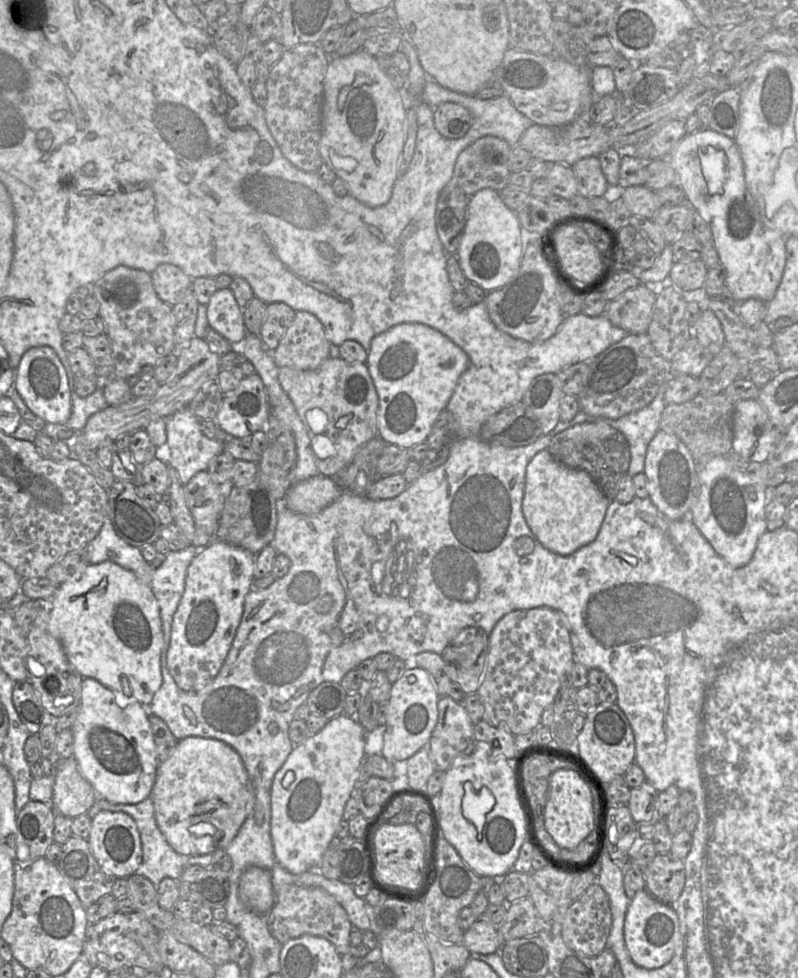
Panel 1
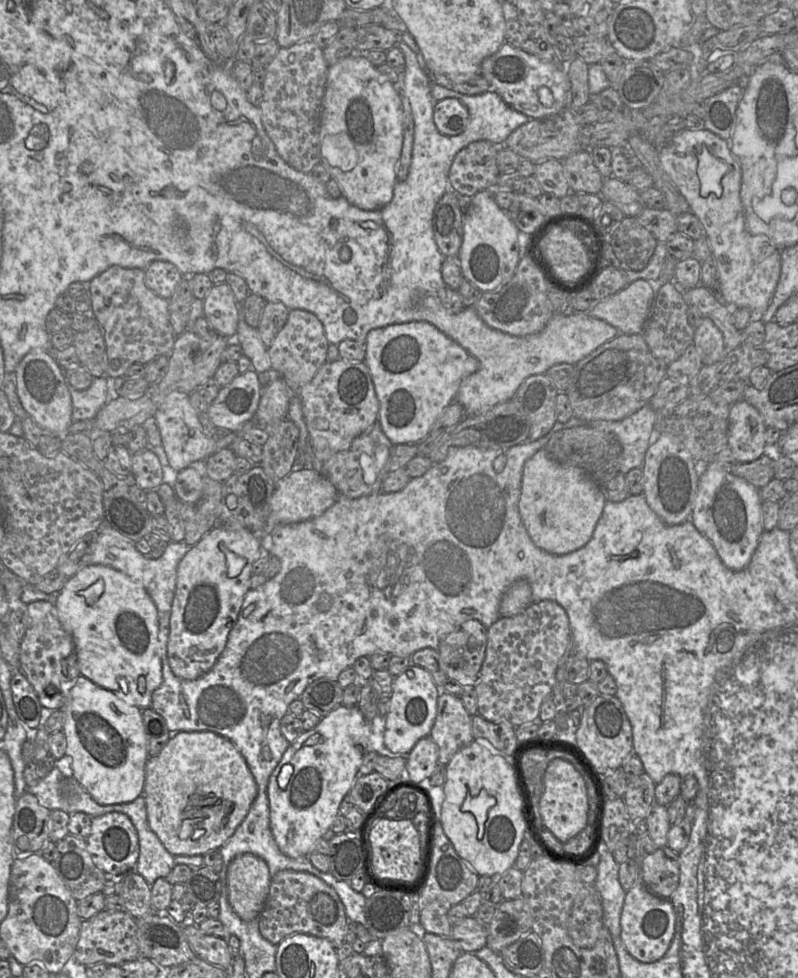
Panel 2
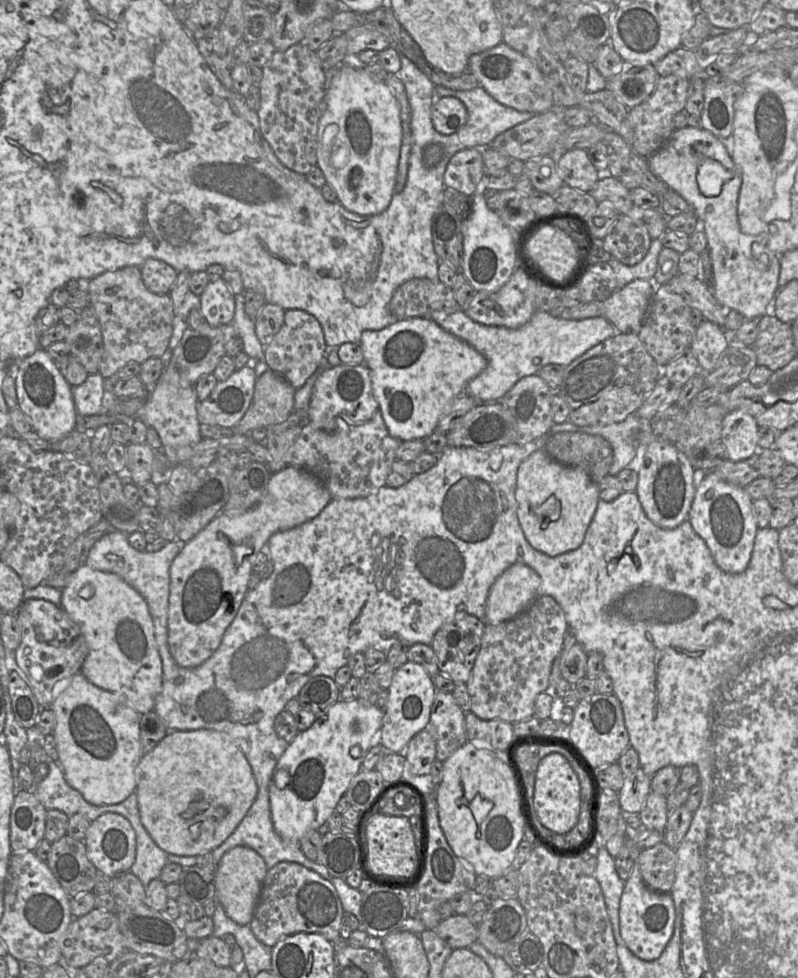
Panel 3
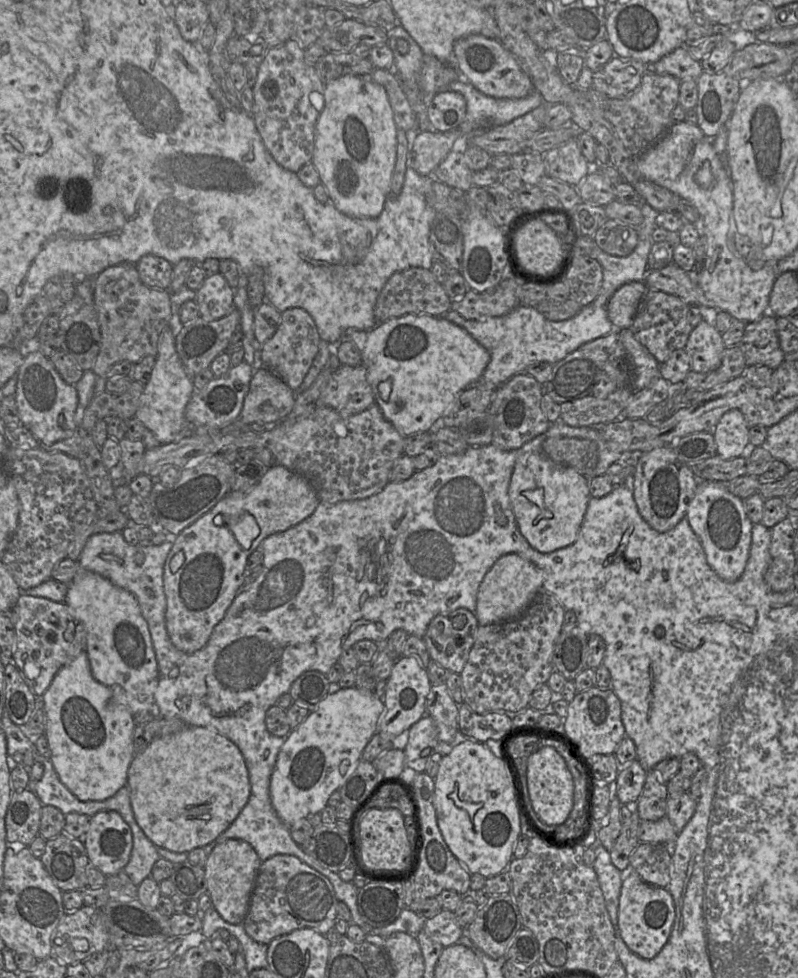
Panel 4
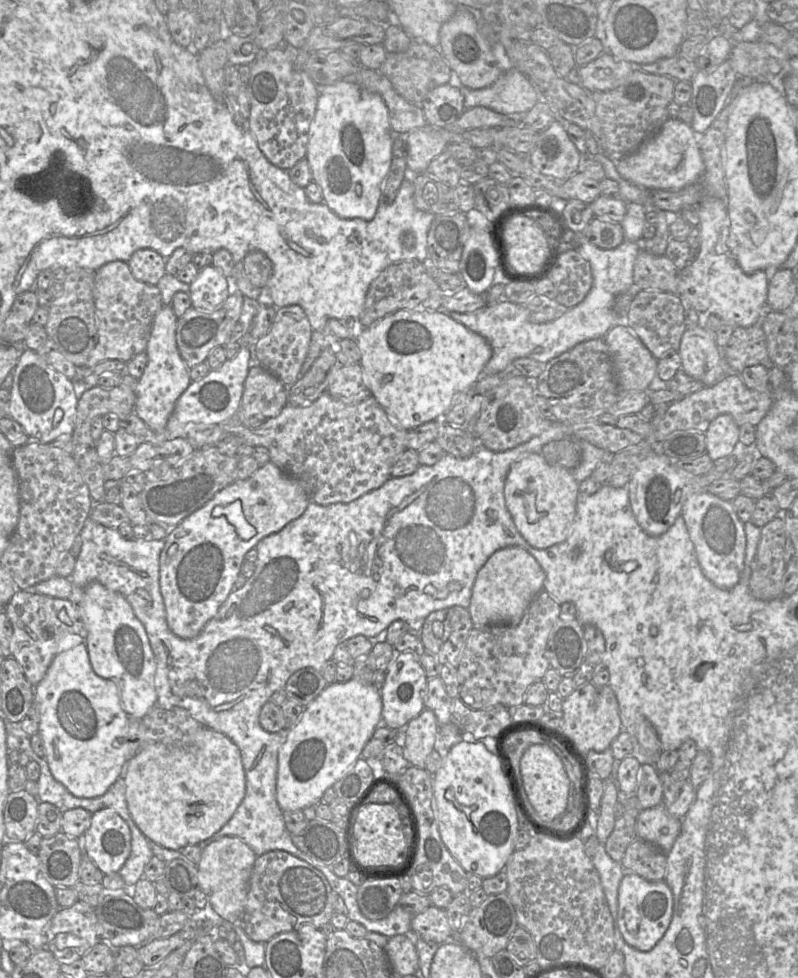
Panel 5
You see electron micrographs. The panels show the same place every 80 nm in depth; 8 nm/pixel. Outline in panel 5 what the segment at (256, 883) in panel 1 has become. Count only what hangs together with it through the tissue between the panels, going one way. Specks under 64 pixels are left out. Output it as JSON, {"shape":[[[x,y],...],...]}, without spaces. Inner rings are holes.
{"shape":[[[235,836],[221,837],[202,849],[197,865],[201,890],[207,895],[214,911],[232,924],[238,923],[243,914],[256,857],[250,846]]]}

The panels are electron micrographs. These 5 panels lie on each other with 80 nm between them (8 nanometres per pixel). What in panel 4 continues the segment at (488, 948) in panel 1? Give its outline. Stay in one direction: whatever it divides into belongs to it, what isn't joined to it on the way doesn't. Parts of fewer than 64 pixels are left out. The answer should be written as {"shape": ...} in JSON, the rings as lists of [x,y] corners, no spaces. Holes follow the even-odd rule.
{"shape":[[[441,910],[439,914],[427,919],[423,932],[443,947],[458,943],[464,936],[464,928],[460,926],[454,912]]]}

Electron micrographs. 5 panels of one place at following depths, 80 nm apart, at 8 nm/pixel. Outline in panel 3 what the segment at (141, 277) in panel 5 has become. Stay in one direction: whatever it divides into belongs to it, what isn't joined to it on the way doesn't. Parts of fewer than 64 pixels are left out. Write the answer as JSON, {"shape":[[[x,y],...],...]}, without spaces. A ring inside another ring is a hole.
{"shape":[[[149,258],[135,266],[139,266],[144,285],[154,294],[168,294],[178,275],[177,269],[157,258]]]}

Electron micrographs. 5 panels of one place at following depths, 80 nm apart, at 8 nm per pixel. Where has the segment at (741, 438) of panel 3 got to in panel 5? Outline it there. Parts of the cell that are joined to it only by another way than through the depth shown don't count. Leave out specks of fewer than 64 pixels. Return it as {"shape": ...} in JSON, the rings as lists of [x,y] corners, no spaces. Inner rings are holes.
{"shape":[[[729,414],[719,415],[704,432],[706,454],[713,460],[722,459],[741,449],[739,426]]]}

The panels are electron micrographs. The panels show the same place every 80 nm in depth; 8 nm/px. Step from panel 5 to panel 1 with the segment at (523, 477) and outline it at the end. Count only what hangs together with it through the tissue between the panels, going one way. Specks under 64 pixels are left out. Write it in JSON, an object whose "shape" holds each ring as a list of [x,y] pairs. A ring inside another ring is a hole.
{"shape":[[[547,449],[536,453],[526,466],[523,497],[526,521],[540,543],[557,555],[572,555],[593,543],[610,502],[589,473],[558,462]]]}

